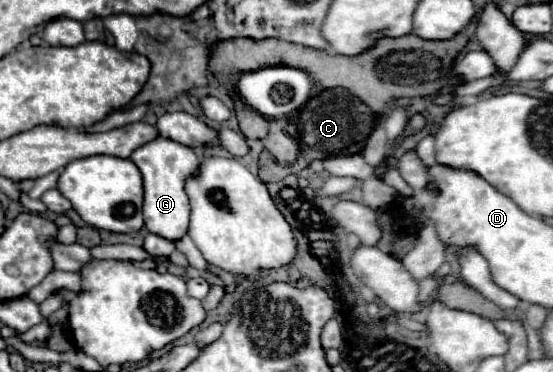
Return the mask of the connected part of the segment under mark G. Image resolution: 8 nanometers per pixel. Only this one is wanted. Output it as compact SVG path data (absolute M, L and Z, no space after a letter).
M157 136L151 142L135 148L131 160L137 164L137 168L143 174L143 184L145 184L143 218L145 218L147 230L155 232L167 240L179 240L183 234L187 234L189 212L191 212L189 198L187 198L183 186L189 176L197 174L199 158L195 156L195 152L191 148L183 148L183 144Z

